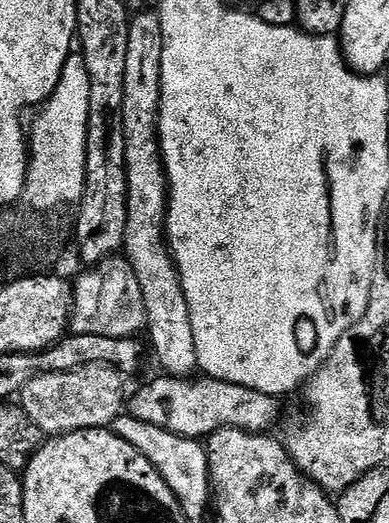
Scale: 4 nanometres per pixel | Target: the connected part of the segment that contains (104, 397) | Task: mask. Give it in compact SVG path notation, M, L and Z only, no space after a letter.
M89 364L73 372L49 372L29 380L21 395L24 412L43 430L44 435L58 436L78 430L102 430L110 427L117 415L124 413L124 375L105 364Z

